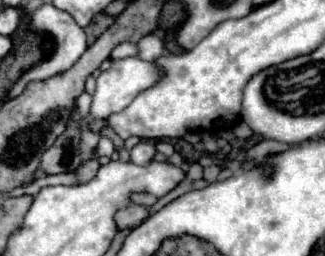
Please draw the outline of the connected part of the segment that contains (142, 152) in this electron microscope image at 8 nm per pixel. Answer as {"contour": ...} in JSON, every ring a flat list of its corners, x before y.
{"contour":[[140,142,130,152,132,162,134,164,140,164,140,166,146,166,146,164,154,162,154,154,156,154,156,148,154,148,152,142]]}

